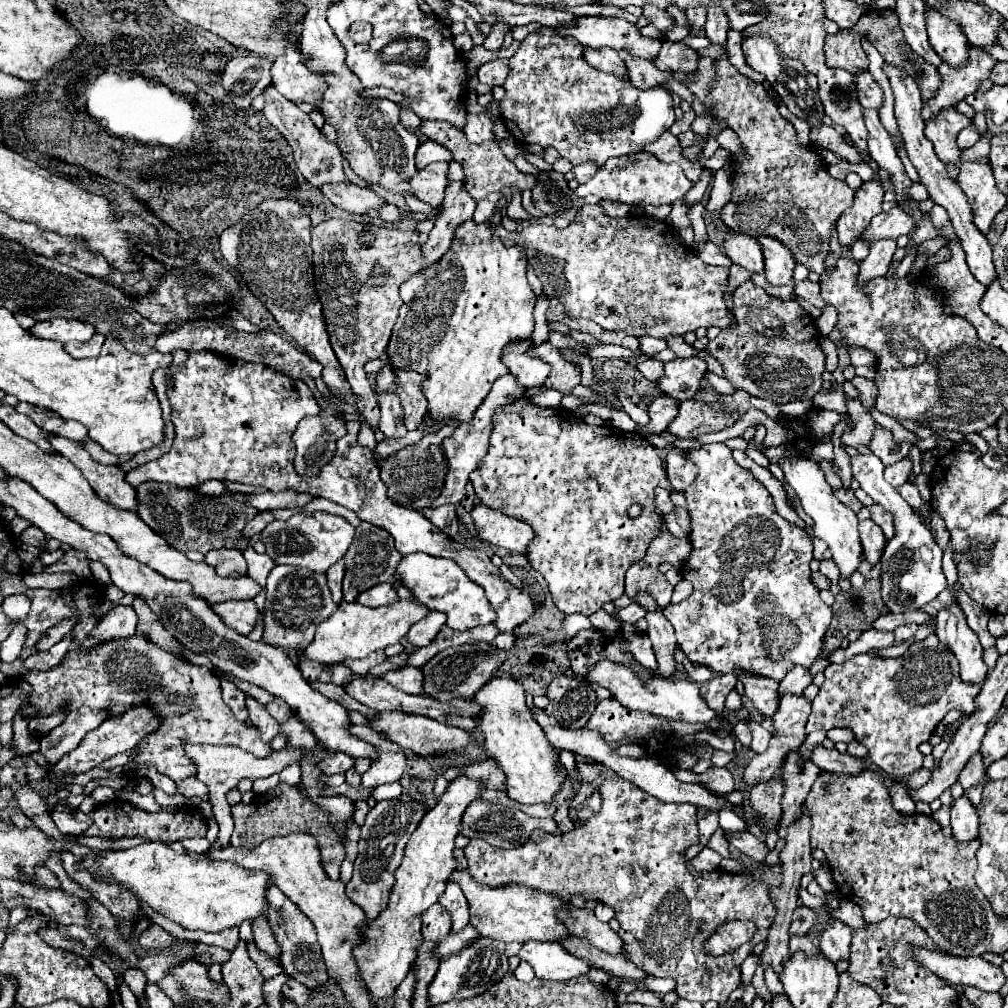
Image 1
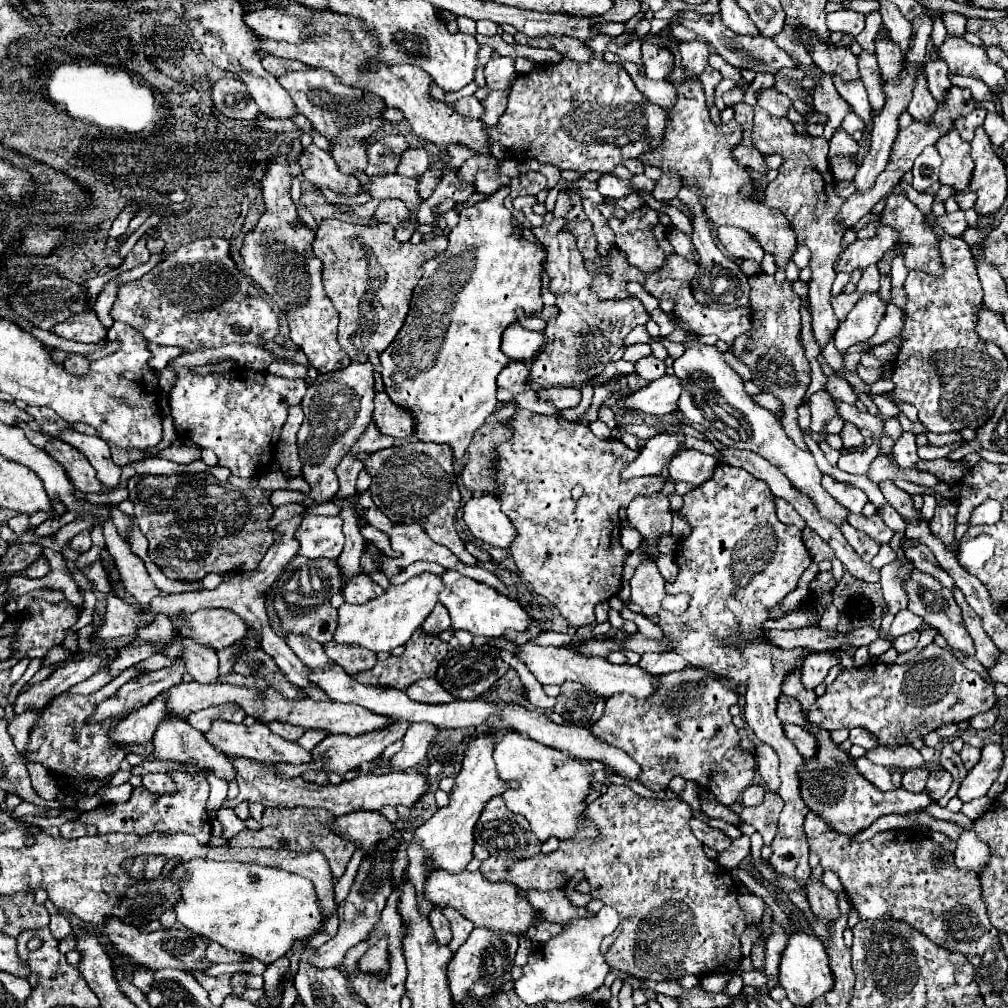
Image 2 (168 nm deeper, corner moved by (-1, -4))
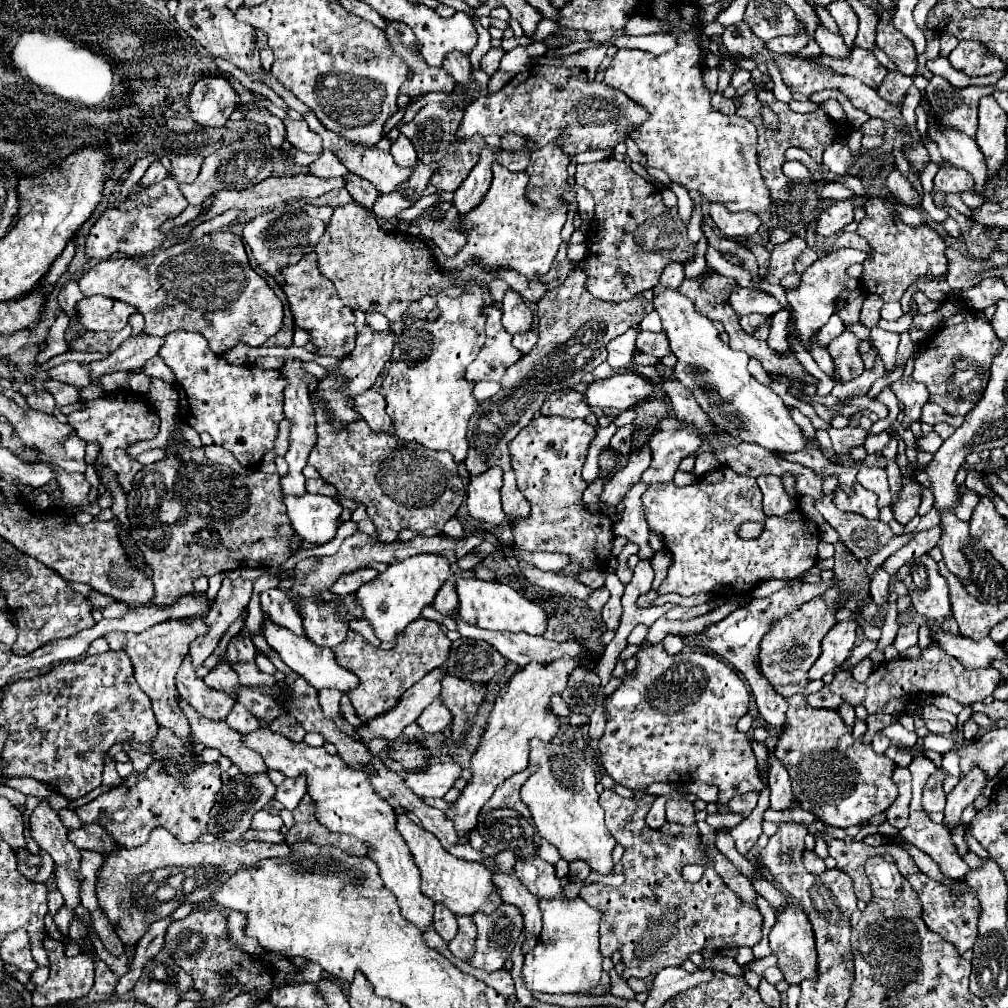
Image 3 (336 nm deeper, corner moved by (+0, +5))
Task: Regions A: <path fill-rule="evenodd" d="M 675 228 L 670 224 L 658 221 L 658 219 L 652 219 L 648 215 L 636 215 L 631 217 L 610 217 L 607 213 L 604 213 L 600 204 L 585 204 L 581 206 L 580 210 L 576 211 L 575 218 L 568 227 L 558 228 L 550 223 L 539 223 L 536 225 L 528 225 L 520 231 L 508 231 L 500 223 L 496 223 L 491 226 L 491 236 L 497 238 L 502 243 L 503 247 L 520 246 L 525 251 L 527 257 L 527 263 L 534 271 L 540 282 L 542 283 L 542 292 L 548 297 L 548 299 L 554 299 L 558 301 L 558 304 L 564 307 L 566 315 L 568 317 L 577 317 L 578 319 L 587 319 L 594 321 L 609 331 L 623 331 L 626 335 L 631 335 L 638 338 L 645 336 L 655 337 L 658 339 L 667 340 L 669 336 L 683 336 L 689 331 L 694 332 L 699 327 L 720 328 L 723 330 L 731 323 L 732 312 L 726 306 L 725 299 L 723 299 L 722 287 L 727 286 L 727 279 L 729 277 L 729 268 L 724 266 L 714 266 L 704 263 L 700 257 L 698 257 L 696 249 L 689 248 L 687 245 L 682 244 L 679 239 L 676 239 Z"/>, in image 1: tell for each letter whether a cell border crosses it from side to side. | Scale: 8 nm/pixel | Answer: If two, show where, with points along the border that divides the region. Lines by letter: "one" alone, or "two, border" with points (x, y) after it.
A: one

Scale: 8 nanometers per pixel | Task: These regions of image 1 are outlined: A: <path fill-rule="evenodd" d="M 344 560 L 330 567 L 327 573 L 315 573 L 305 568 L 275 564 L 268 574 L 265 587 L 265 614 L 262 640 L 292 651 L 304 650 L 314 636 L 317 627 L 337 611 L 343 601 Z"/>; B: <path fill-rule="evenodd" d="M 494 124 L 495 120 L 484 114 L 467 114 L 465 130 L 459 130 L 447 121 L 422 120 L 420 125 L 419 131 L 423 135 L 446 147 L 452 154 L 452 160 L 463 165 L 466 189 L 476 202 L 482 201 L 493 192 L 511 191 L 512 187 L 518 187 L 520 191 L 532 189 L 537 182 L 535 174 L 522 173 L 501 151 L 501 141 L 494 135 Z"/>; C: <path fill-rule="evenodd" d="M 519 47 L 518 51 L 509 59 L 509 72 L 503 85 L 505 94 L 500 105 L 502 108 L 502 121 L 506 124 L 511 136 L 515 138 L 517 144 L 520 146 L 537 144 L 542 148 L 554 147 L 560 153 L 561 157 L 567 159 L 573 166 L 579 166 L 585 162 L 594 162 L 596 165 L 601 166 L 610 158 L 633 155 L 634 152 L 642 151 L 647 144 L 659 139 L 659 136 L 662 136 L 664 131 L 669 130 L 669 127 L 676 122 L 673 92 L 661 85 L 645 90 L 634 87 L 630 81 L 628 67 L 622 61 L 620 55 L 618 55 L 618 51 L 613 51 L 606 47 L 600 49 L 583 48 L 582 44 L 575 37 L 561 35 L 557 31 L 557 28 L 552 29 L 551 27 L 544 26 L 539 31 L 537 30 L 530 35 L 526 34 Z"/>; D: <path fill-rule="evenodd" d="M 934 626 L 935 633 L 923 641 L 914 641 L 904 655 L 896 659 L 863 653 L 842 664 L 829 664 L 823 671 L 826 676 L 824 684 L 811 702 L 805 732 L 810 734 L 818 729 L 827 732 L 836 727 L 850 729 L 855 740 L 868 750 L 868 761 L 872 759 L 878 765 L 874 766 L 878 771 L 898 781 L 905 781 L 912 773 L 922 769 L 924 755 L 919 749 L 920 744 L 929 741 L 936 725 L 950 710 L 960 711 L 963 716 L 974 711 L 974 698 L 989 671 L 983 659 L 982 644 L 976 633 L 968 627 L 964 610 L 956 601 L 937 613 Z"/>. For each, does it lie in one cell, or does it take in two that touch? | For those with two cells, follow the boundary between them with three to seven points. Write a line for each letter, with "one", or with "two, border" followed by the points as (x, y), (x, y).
A: two, border (325, 573), (331, 600), (336, 605)
B: two, border (463, 130), (465, 137), (474, 144), (491, 141), (499, 145)
C: two, border (583, 48), (582, 54), (592, 66), (629, 81)
D: two, border (935, 633), (937, 638), (955, 657), (958, 663), (959, 675), (970, 683), (980, 685)

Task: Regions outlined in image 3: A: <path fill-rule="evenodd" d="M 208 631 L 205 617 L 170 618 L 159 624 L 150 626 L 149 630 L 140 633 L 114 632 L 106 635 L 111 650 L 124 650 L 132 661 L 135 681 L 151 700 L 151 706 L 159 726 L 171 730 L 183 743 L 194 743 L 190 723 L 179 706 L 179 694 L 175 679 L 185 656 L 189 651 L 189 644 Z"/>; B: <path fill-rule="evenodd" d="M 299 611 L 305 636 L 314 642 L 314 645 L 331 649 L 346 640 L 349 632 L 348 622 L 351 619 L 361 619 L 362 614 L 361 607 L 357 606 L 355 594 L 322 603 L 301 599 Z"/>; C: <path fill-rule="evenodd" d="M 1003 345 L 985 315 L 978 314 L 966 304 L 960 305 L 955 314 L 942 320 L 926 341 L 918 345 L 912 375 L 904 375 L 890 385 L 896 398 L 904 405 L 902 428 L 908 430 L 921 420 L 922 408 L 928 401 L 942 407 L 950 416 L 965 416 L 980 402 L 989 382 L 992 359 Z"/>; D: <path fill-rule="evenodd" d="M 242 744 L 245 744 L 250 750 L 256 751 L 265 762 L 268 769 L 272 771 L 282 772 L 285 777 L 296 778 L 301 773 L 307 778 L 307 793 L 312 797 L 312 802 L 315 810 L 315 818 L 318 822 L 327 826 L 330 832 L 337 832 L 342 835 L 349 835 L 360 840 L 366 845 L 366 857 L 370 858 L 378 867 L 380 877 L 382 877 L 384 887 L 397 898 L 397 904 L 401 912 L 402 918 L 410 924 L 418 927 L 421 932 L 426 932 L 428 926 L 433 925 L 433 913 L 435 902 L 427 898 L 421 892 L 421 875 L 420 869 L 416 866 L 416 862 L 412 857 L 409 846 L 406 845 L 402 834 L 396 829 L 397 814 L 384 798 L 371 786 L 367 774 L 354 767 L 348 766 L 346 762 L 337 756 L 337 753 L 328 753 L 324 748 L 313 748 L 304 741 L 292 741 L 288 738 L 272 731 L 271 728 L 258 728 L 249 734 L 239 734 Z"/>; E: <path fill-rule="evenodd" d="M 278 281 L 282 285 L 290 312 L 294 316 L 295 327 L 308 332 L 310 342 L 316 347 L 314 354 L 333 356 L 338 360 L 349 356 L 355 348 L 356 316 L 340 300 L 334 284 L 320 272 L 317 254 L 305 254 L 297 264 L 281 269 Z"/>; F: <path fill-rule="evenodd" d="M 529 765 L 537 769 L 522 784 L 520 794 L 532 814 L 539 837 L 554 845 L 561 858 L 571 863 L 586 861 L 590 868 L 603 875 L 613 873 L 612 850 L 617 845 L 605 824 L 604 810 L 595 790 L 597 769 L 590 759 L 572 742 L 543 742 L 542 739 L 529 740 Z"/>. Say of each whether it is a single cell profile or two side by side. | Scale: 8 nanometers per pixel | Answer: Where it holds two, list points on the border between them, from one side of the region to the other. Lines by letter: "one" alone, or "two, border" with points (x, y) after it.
A: one
B: one
C: two, border (910, 377), (920, 382), (927, 389), (927, 398), (929, 400)
D: one
E: one
F: one

